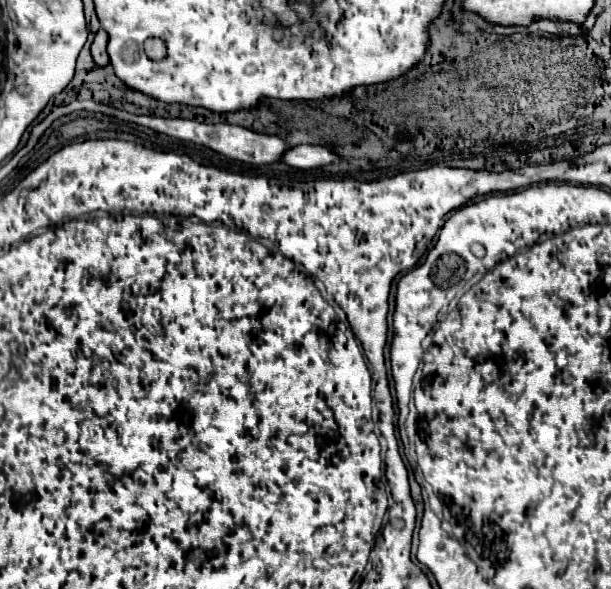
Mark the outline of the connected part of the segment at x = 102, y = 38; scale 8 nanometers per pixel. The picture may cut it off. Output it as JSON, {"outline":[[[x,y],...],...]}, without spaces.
{"outline":[[[100,28],[94,36],[94,42],[92,42],[92,58],[98,66],[106,66],[110,60],[106,56],[106,44],[108,44],[108,36],[106,32]]]}

